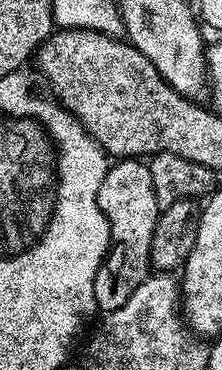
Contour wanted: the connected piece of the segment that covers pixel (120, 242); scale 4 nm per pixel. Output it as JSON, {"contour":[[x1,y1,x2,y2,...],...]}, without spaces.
{"contour":[[123,158,114,161,103,176,103,184,99,184,97,197,103,216,109,221,109,253,101,261,99,272,95,276,95,304,98,311,108,312,115,308,123,308,127,300,131,300,131,292,139,288,145,279,150,277,151,238,154,235,159,207,155,200,155,184,151,184,151,172,148,165,140,158]]}

